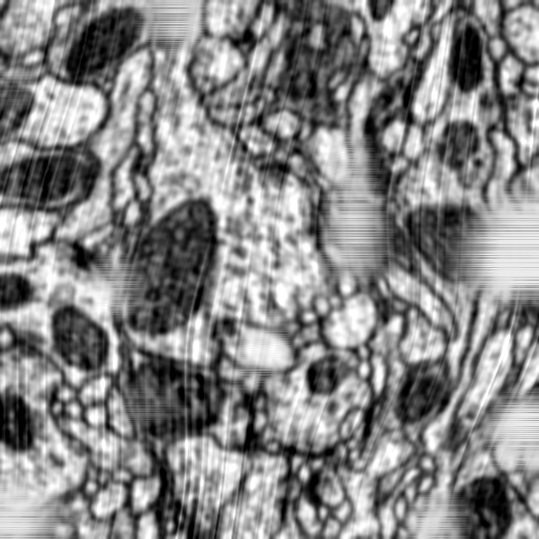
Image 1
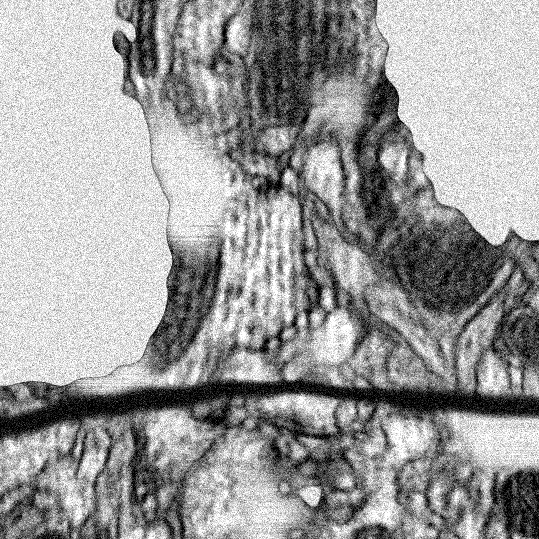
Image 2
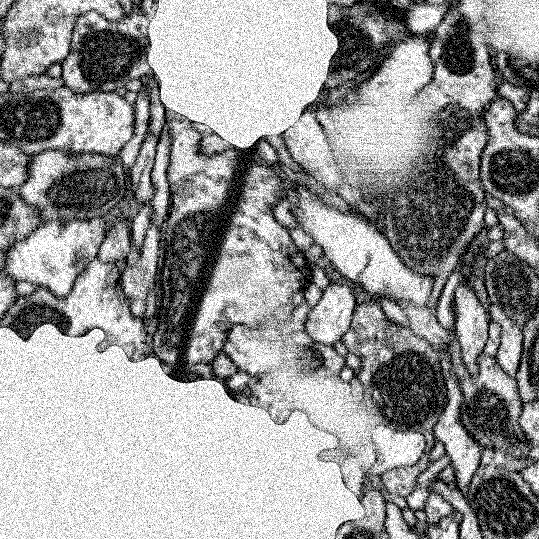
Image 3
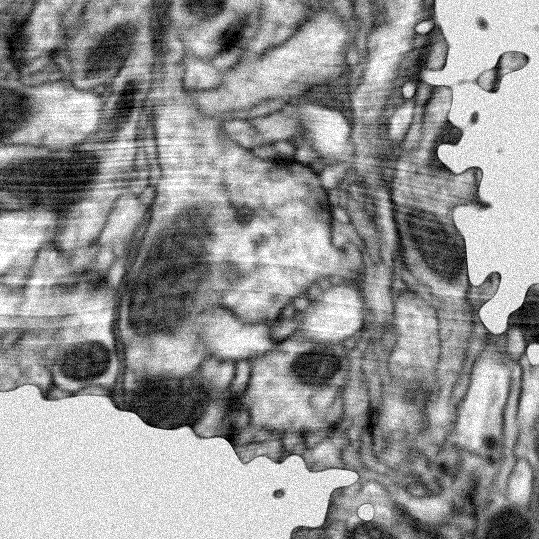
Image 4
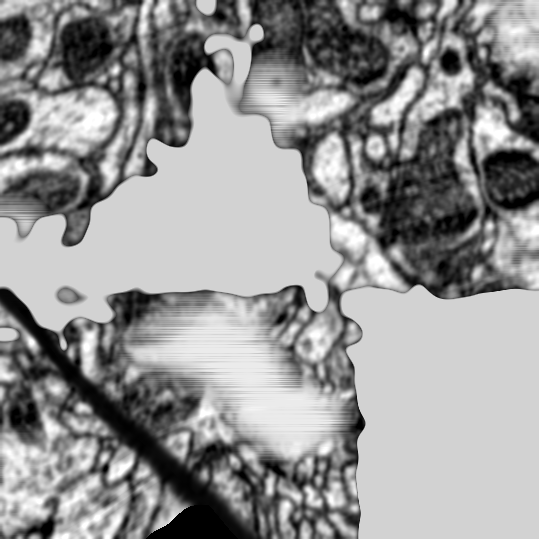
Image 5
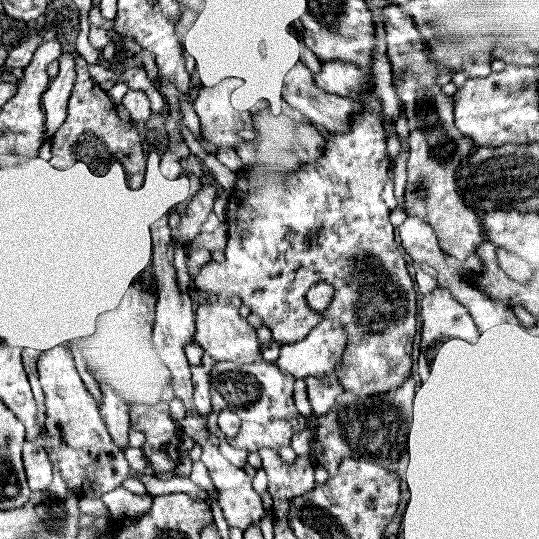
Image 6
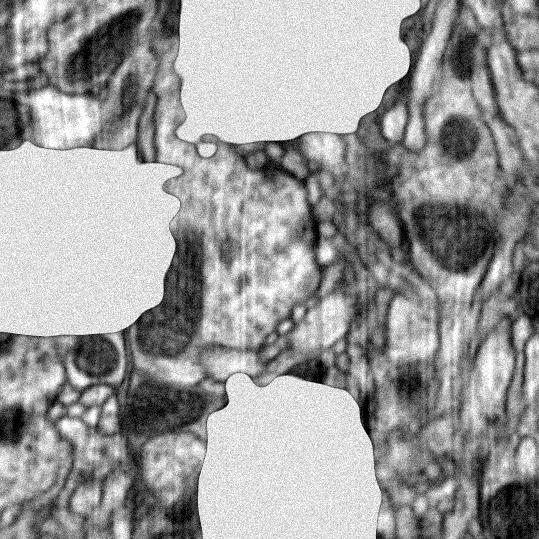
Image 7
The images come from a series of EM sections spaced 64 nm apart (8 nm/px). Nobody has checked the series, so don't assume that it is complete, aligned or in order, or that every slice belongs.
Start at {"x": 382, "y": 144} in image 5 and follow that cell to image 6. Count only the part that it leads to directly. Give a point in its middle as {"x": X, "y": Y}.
{"x": 136, "y": 103}

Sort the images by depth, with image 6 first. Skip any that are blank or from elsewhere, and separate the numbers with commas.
6, 4, 7, 1, 2, 3, 5

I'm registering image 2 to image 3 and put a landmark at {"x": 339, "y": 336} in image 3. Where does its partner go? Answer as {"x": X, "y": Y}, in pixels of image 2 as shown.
{"x": 347, "y": 358}

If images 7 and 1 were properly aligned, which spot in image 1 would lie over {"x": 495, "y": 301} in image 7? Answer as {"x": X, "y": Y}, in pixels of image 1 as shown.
{"x": 497, "y": 311}

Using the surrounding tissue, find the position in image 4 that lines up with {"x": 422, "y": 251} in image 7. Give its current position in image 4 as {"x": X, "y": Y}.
{"x": 414, "y": 257}

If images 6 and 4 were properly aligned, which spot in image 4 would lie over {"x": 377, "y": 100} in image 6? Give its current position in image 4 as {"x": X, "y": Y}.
{"x": 162, "y": 94}

